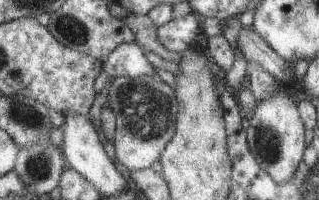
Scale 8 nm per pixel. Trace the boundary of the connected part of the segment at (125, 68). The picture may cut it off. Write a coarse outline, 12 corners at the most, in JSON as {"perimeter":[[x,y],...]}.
{"perimeter":[[136,42],[120,44],[102,65],[114,78],[156,75]]}

